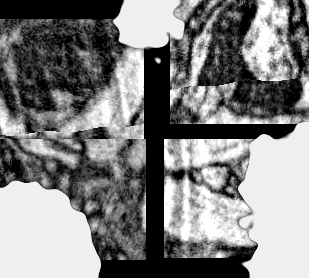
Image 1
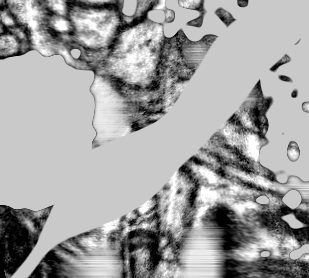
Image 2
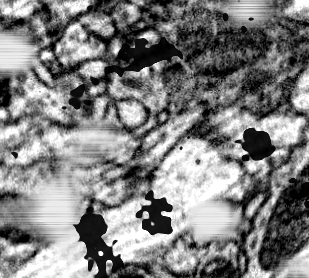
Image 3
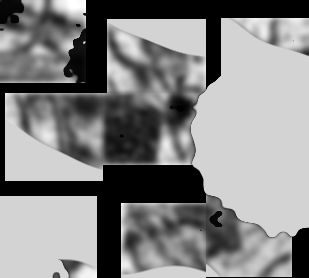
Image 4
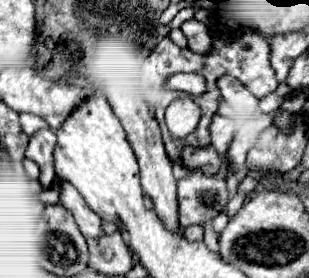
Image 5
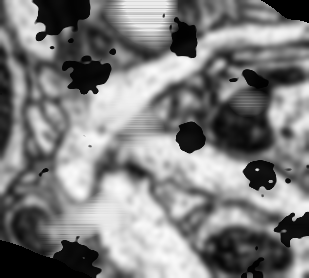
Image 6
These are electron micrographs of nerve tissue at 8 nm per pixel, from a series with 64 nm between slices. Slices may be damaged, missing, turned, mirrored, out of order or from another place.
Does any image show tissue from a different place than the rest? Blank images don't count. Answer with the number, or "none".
none

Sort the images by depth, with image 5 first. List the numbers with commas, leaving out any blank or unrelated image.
5, 3, 6, 1, 2, 4

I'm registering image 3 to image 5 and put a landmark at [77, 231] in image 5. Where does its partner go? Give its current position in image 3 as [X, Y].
[206, 250]

